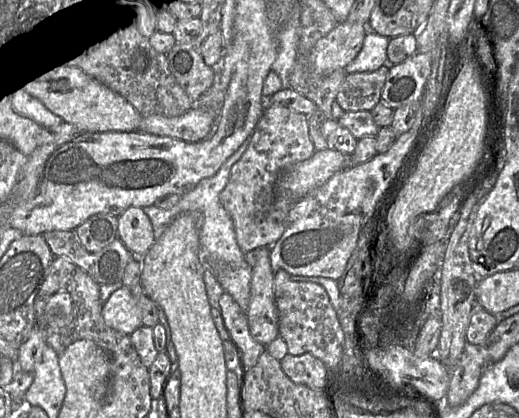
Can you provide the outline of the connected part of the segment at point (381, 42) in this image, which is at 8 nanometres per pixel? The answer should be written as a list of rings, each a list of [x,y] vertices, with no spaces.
[[[368,29],[362,48],[357,56],[344,68],[346,74],[356,72],[373,72],[386,62],[390,38]]]

